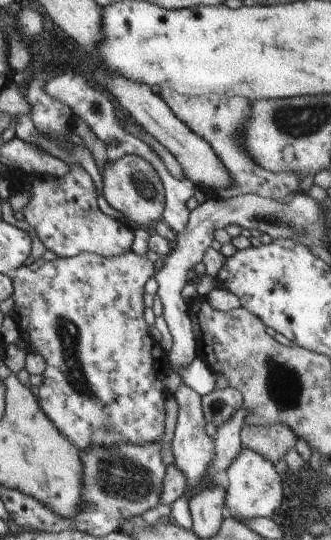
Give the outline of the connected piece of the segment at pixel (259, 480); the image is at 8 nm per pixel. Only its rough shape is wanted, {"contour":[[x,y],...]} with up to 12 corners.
{"contour":[[244,447],[222,485],[225,516],[271,519],[284,499],[273,464]]}

